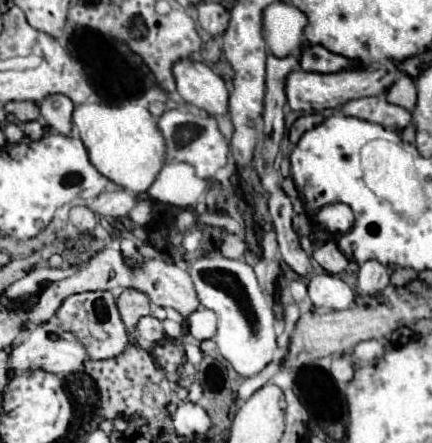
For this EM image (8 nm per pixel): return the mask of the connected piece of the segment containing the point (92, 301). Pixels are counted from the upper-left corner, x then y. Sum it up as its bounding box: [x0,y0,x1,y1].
[58,292,134,360]

